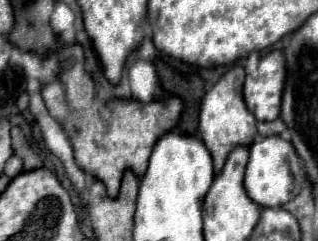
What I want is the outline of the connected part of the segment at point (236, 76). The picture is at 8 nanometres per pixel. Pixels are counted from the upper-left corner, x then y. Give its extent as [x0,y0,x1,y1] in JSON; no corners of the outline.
[198,65,257,173]

